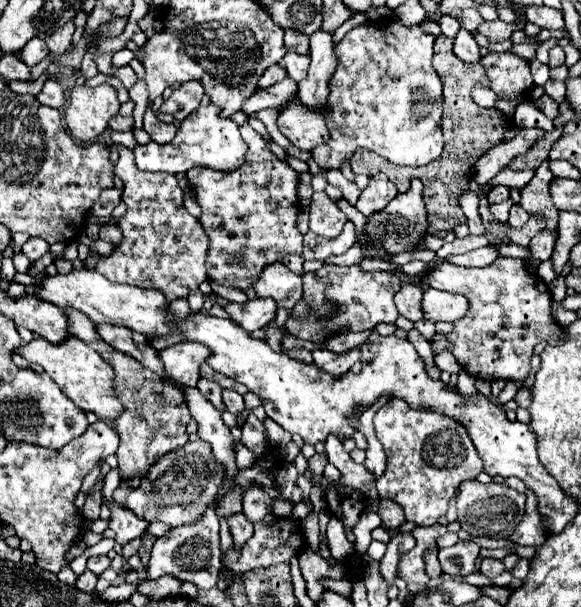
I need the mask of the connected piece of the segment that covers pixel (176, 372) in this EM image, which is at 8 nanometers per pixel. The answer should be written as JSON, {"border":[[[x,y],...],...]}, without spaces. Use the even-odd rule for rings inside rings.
{"border":[[[181,342],[159,351],[159,357],[167,372],[167,382],[197,386],[199,366],[209,356],[209,350],[197,342]]]}

